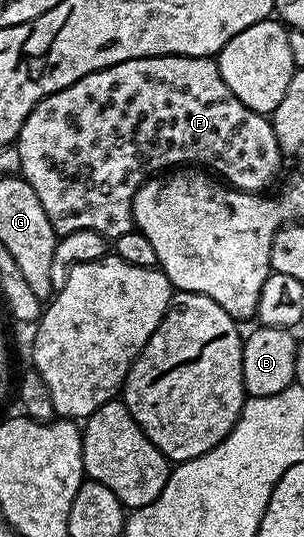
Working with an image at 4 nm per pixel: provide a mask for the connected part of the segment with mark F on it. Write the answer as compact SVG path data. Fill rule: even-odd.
M163 54L161 58L124 60L120 64L112 64L103 70L92 72L88 76L76 80L68 88L58 90L56 93L40 99L20 128L16 139L16 149L22 165L21 177L25 178L28 184L32 184L32 192L36 192L36 196L40 200L40 208L44 208L48 220L52 220L55 234L65 236L72 232L91 230L100 232L108 240L116 240L127 234L128 231L135 229L134 197L138 187L145 184L147 178L157 175L159 172L166 172L171 168L182 168L187 164L197 164L199 167L213 172L219 179L225 180L236 190L262 192L269 187L266 185L277 176L278 169L281 168L282 161L284 161L284 155L278 146L271 119L267 115L257 114L255 110L248 108L234 95L232 88L228 88L228 84L224 84L224 76L220 76L217 61L213 57L189 58L183 54Z

